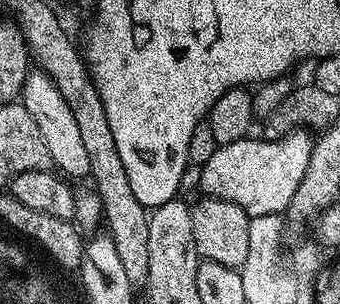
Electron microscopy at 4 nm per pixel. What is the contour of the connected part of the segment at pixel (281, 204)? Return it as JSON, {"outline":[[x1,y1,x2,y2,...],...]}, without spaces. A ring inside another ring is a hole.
{"outline":[[305,129,295,130,293,134,285,134,270,142,261,136,247,136,232,144,219,146,216,153,200,168,202,174,198,182,202,185,201,193,211,198,228,200,240,208,249,218,282,214,290,207,292,196,296,196,296,188,300,188,300,180,304,180,304,172,308,172,308,158,312,156,314,138]]}

